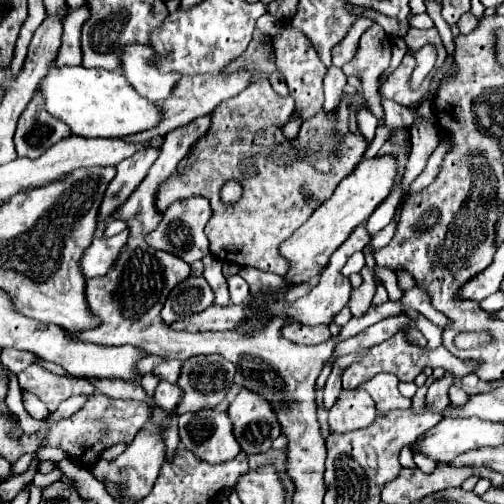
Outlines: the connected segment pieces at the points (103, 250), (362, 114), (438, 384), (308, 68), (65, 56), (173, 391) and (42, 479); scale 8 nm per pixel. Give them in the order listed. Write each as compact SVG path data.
M124 229L122 233L114 235L114 237L94 237L92 245L84 251L84 257L82 257L82 273L86 279L92 279L92 277L98 277L98 275L104 275L110 271L110 267L114 265L120 249L126 245L126 239L128 239L130 231Z
M360 105L360 109L358 109L358 127L360 127L360 131L364 133L364 137L368 141L372 141L376 125L378 125L378 119L364 105Z
M446 371L440 379L436 379L430 387L428 387L428 395L426 395L426 409L442 413L448 405L450 405L450 397L448 397L448 389L454 385L454 373Z
M290 24L282 27L273 37L273 47L276 55L276 66L282 71L282 75L284 75L284 81L286 81L286 85L288 85L288 89L290 89L290 95L296 99L296 109L302 113L302 121L308 119L308 117L312 117L312 115L316 115L316 113L322 109L322 105L324 105L322 79L324 79L324 75L326 75L326 67L324 67L324 63L318 59L316 49L312 49L308 37L304 37L304 33L302 33L300 29L294 29Z
M88 7L70 9L70 13L68 13L68 17L64 21L62 45L60 45L58 55L54 59L54 67L80 65L82 63L82 53L80 53L80 25L86 19L88 19Z
M160 381L154 391L156 405L162 407L164 411L172 411L172 407L176 407L180 397L182 397L182 389L178 389L176 383L168 383L168 381Z
M57 466L53 469L53 471L49 472L48 474L41 474L37 472L33 477L33 483L39 487L46 487L49 484L53 483L54 481L59 480L62 477L62 473Z

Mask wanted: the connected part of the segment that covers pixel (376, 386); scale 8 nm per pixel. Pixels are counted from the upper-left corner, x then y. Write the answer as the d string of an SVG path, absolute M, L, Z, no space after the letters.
M380 373L372 377L372 381L366 381L364 385L360 385L360 389L366 389L372 395L378 413L388 413L394 409L410 409L412 405L410 399L400 395L398 379L390 373Z

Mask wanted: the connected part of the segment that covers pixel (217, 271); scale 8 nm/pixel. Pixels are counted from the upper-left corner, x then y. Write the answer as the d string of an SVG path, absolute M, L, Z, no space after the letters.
M204 257L202 259L204 263L204 279L208 281L208 285L212 287L216 299L214 303L220 306L228 306L230 304L230 295L228 291L228 281L226 277L222 275L222 261L218 257Z

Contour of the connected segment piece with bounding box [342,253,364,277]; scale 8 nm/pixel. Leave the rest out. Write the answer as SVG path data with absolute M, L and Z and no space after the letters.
M356 253L348 259L348 263L342 267L342 273L346 277L350 277L352 273L360 273L360 269L364 267L364 257L356 257Z

